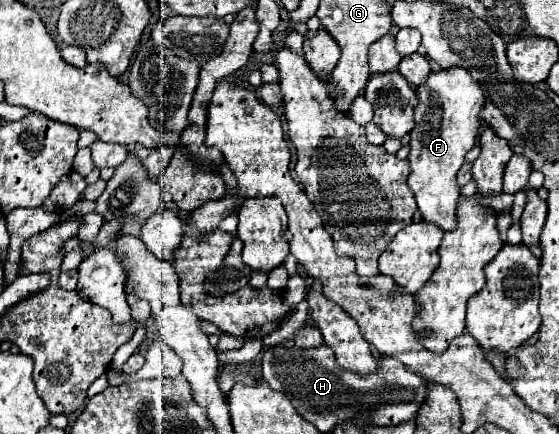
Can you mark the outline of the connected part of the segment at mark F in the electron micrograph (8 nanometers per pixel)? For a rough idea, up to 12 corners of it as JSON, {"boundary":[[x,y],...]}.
{"boundary":[[432,70],[416,86],[408,186],[456,226],[456,172],[480,132],[482,84]]}

